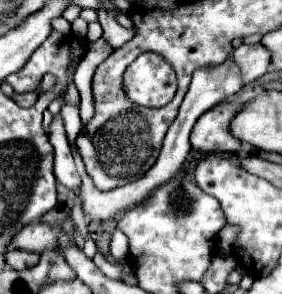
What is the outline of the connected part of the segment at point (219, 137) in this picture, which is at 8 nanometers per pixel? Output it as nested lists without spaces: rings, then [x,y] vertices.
[[[220,102],[218,106],[202,114],[190,136],[192,148],[204,154],[238,152],[242,142],[230,132],[230,122],[240,110],[242,104]]]

